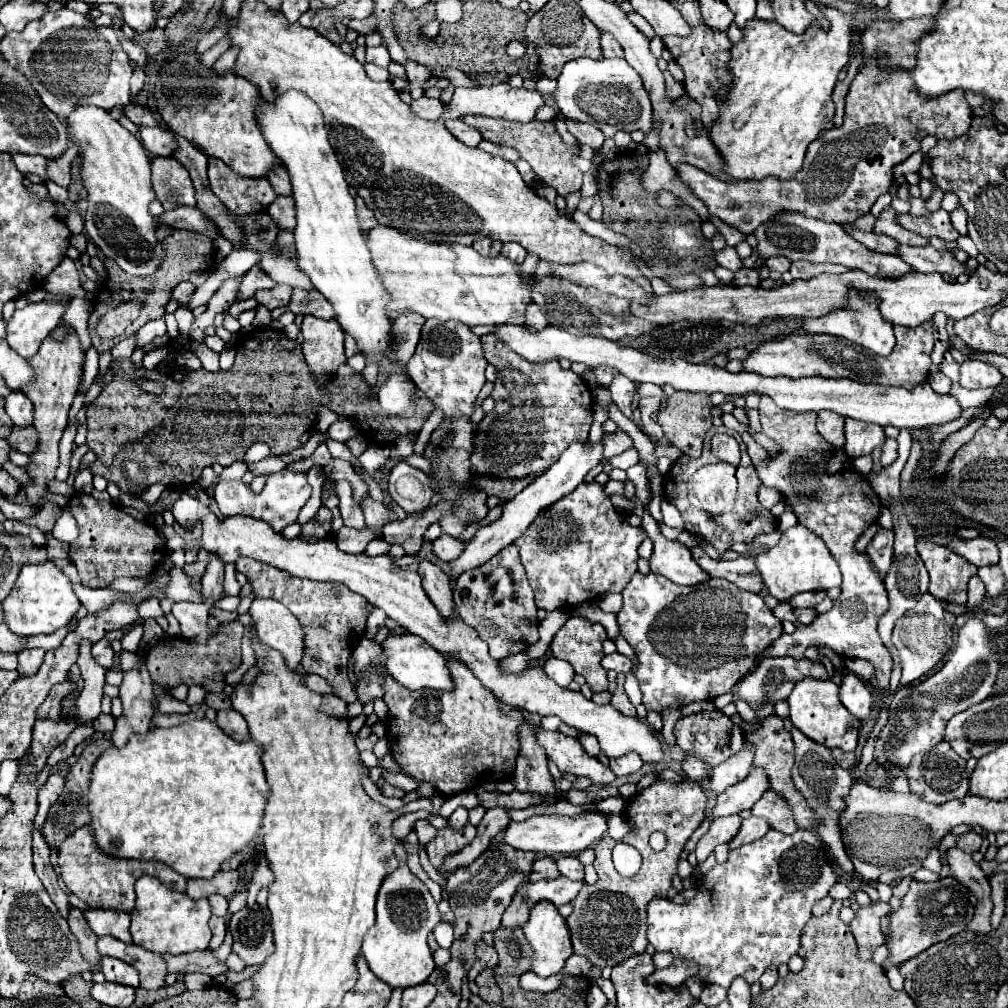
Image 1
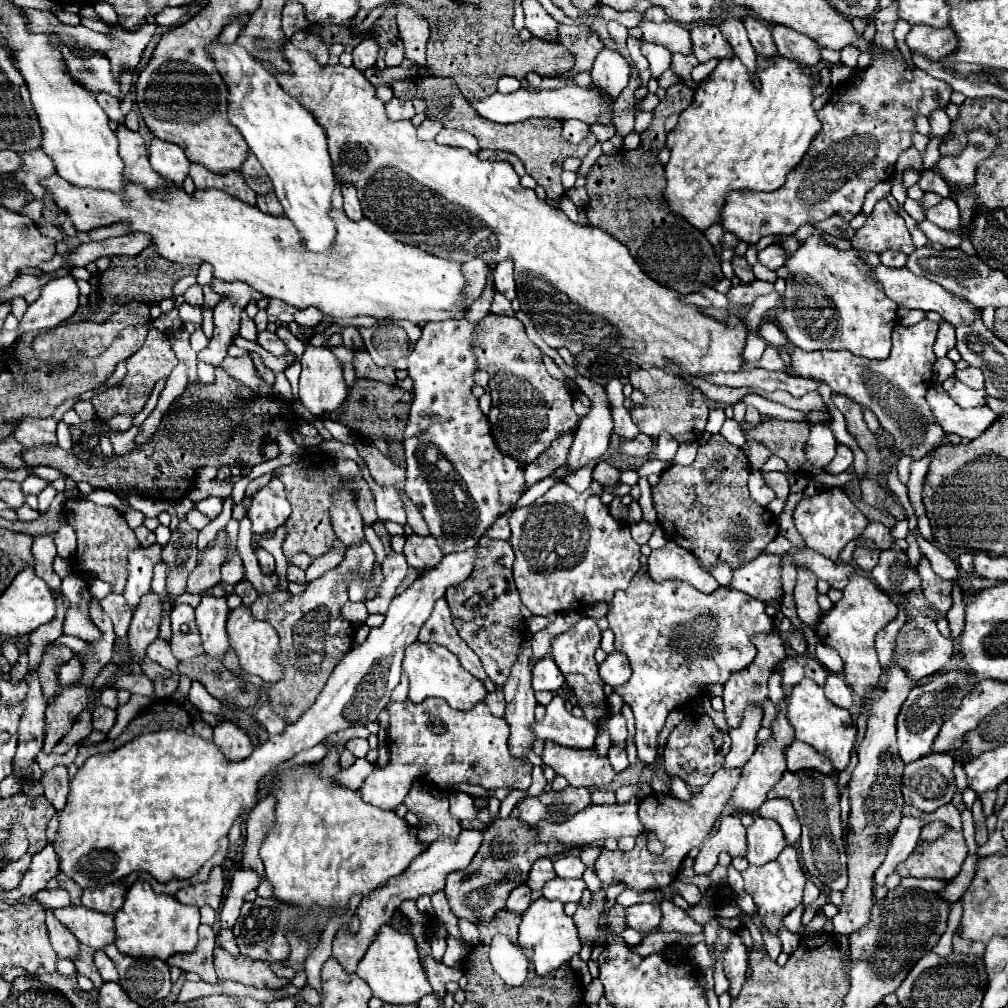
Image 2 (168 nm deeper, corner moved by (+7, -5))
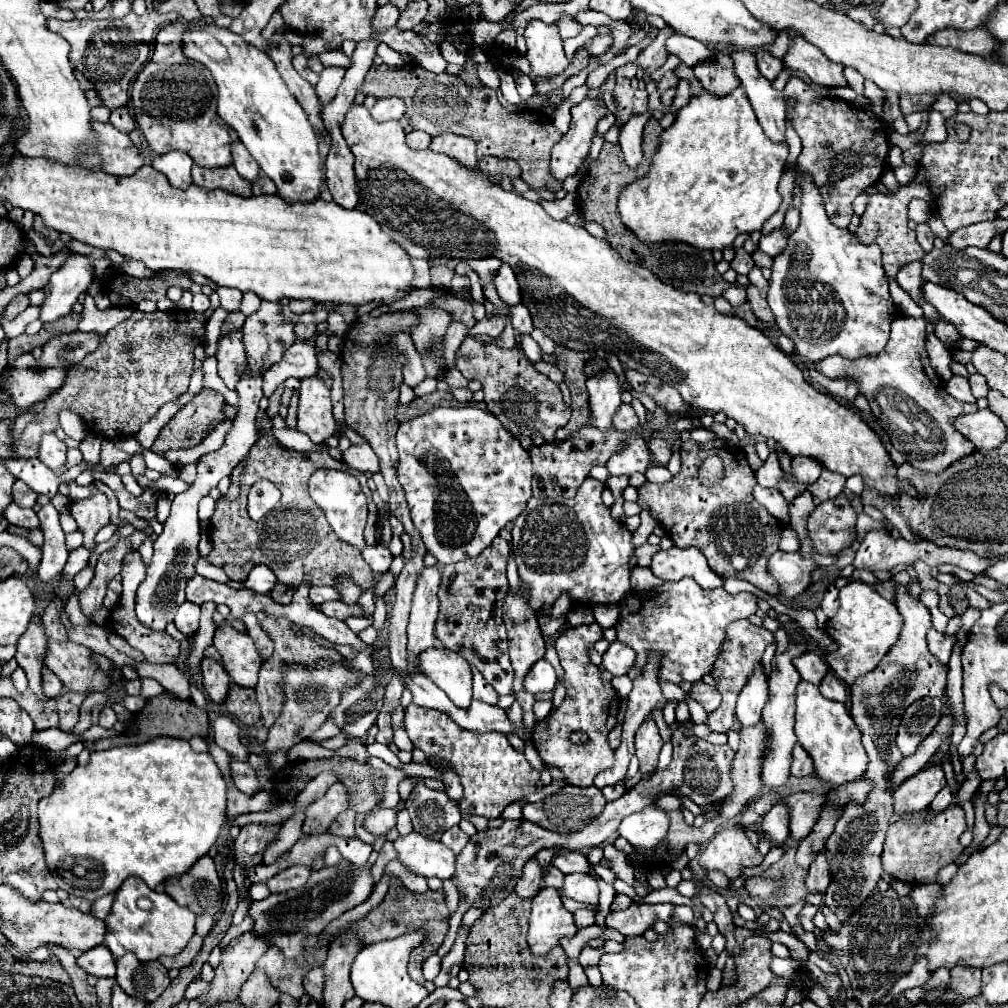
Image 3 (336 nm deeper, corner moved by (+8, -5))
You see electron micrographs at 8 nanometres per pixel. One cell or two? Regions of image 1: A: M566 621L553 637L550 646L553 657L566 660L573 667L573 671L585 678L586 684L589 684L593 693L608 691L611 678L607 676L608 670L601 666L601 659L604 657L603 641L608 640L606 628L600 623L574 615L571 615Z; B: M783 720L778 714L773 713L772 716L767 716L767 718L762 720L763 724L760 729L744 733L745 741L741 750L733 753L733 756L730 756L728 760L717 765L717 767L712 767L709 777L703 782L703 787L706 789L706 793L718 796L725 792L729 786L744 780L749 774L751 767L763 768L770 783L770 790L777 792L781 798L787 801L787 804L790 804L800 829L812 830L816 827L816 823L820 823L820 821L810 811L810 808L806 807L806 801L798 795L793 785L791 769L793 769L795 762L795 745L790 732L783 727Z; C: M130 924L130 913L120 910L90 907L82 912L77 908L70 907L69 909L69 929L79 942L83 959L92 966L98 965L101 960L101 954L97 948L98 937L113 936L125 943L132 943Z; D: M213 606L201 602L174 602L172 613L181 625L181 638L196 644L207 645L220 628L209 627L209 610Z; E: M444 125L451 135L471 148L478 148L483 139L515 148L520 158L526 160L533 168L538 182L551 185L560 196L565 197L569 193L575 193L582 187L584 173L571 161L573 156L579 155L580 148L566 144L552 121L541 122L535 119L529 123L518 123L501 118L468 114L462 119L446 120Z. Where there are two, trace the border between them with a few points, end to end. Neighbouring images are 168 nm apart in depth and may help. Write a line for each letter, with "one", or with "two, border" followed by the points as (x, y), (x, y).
A: one
B: two, border (745, 740), (748, 740), (755, 748), (752, 766)
C: two, border (83, 912), (82, 916), (85, 921), (98, 936)
D: one
E: two, border (462, 118), (473, 127), (484, 138)

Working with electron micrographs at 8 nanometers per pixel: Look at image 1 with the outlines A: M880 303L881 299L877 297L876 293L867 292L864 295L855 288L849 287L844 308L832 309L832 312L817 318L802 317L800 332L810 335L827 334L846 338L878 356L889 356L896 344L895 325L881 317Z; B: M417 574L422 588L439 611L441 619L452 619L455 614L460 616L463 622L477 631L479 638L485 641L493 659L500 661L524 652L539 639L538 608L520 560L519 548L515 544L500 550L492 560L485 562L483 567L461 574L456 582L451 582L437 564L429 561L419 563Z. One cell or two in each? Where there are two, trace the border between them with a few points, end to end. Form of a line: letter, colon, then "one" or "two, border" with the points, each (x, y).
A: one
B: two, border (453, 582), (451, 590), (453, 592), (455, 613)

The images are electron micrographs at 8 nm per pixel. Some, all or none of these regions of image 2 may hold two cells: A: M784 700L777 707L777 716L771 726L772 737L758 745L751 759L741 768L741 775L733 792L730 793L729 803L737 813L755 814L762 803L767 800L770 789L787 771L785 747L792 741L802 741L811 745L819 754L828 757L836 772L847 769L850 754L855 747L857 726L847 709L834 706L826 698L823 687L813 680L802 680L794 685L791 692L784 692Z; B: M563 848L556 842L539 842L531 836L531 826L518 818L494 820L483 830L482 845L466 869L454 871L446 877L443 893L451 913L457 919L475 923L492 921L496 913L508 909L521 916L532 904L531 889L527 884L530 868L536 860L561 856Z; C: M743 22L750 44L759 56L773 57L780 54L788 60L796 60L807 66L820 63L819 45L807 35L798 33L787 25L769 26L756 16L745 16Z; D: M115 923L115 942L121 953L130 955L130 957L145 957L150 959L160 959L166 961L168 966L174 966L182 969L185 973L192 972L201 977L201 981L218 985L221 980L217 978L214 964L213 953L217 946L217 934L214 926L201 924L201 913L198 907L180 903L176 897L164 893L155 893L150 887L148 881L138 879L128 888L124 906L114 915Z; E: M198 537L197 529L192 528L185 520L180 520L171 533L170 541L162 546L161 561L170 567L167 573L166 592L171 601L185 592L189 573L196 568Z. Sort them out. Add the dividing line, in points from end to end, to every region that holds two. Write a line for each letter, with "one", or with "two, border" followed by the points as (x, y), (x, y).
A: two, border (789, 692), (786, 697), (785, 714), (787, 721), (793, 728), (795, 739)
B: two, border (526, 884), (516, 886), (509, 893), (504, 903), (505, 907)
C: two, border (771, 26), (770, 32), (778, 53)
D: two, border (200, 923), (197, 929), (198, 940), (194, 948), (187, 952), (172, 954), (165, 960)
E: one

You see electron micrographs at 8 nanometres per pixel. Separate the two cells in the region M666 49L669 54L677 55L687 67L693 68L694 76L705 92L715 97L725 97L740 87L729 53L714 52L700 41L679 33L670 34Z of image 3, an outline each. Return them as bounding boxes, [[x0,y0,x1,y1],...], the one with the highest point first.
[[666,33,714,68],[693,52,740,97]]

